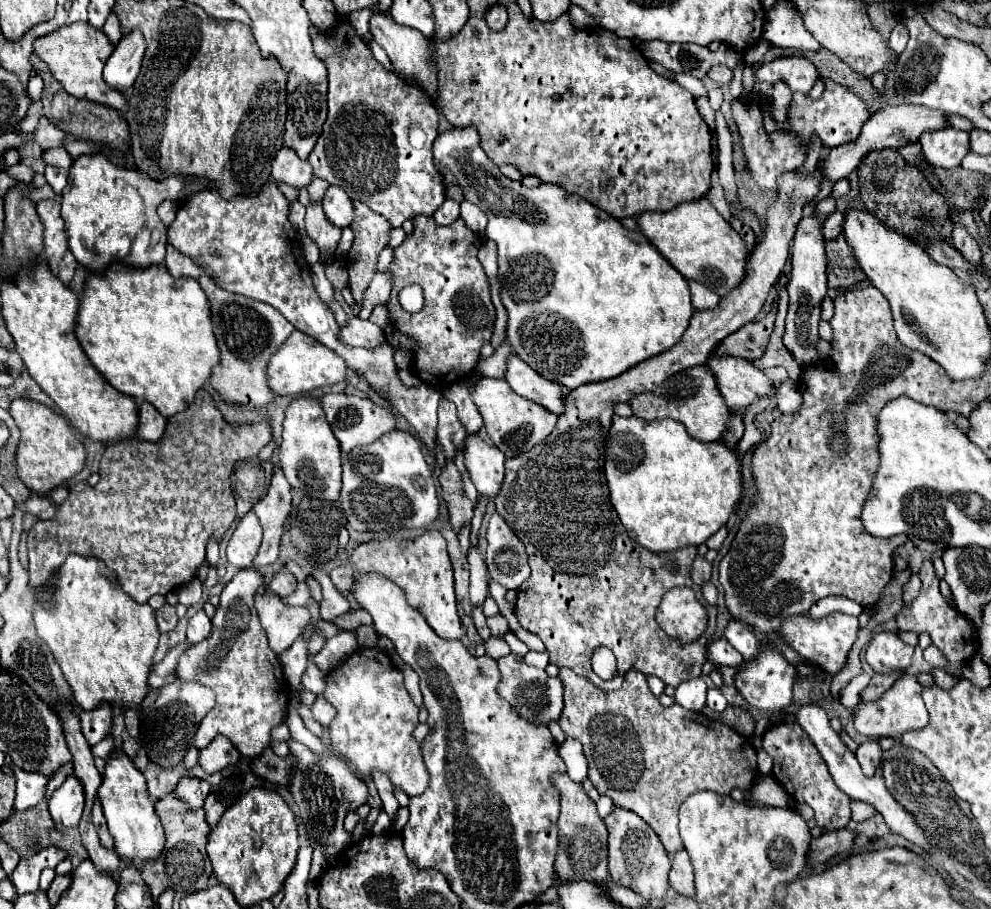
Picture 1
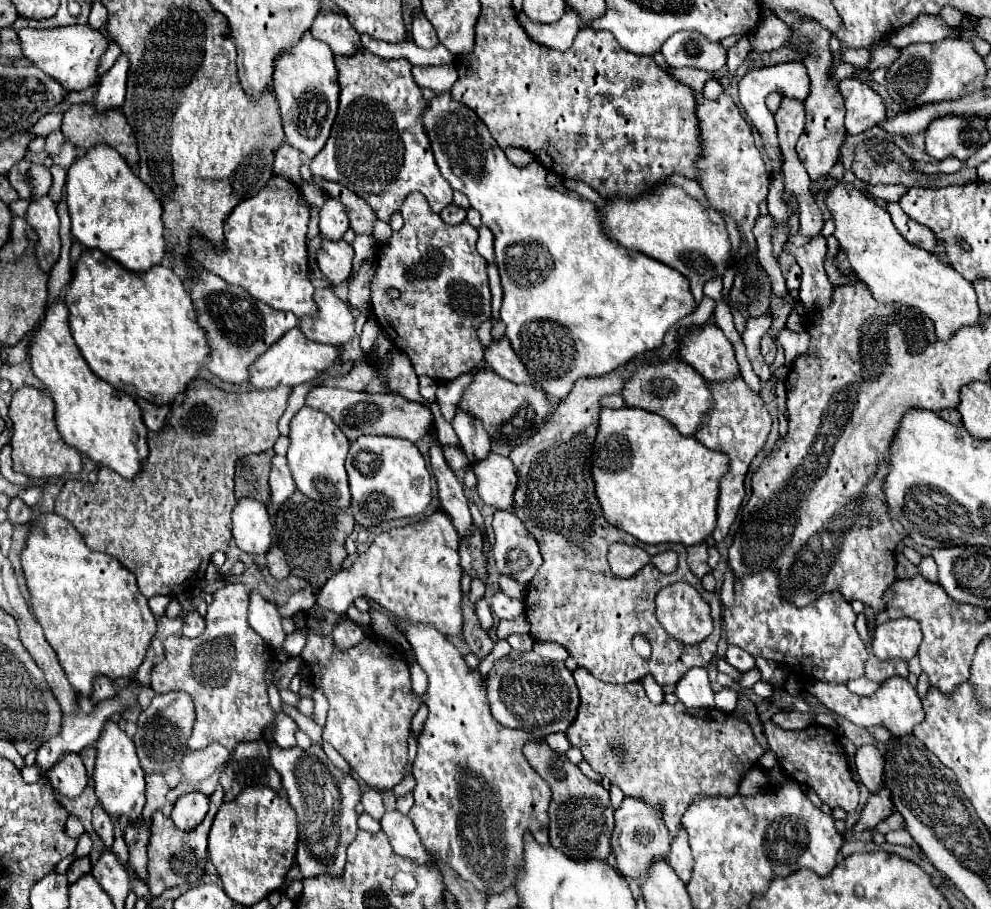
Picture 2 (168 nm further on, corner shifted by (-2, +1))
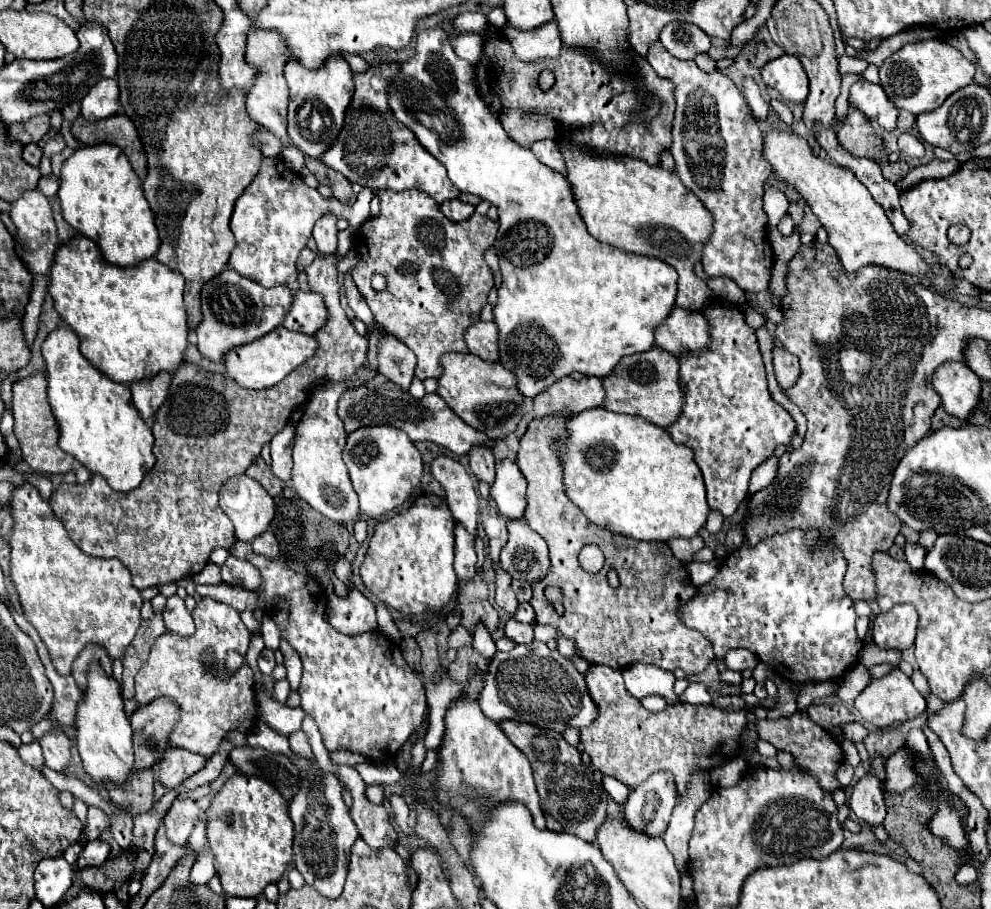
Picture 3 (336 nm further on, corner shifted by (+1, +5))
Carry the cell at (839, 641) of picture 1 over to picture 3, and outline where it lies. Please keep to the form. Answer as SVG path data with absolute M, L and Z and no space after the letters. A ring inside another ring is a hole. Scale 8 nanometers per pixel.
M790 530L766 538L756 546L744 542L722 560L718 574L698 588L694 598L681 609L680 618L685 626L692 626L710 640L712 650L720 660L732 648L746 648L790 682L838 680L858 662L862 650L862 640L854 630L854 602L842 588L844 572L846 560L842 558L842 552L836 546L822 542L818 530Z

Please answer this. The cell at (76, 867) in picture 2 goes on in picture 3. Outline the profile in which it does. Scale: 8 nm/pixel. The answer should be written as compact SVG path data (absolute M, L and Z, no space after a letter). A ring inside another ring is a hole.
M104 840L86 842L86 846L84 846L82 854L80 854L76 870L82 870L86 866L100 866L102 862L106 862L108 854L110 854L110 844L108 842L104 842Z

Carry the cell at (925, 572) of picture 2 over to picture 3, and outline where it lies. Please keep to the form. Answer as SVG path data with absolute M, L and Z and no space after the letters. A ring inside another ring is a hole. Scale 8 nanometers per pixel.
M906 542L904 547L905 560L910 564L914 572L922 571L924 569L924 562L926 558L926 551L923 547L915 547L917 543Z

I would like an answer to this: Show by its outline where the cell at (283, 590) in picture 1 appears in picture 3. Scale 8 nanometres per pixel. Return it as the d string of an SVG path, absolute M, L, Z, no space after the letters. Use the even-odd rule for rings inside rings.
M266 530L266 534L260 534L254 542L252 542L252 548L256 554L262 554L266 558L276 558L280 548L278 548L278 542L272 534L272 530Z

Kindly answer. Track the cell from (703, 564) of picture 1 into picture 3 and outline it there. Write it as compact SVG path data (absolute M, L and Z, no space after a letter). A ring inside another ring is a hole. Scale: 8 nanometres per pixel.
M696 534L692 538L672 538L668 540L668 546L672 550L672 554L680 560L680 562L692 562L692 556L704 546L702 538Z

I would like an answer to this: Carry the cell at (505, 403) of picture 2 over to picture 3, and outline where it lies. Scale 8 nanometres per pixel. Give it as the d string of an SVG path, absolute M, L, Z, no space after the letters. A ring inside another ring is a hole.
M444 354L442 374L438 378L438 394L444 402L470 426L484 432L488 438L500 440L506 434L514 432L522 412L524 398L516 388L516 378L498 362L486 362L474 354Z

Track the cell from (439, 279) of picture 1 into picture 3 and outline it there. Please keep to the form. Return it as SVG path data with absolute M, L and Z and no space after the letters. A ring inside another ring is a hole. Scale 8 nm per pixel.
M378 190L378 198L380 214L376 218L368 218L354 234L354 248L360 256L360 262L352 268L352 276L360 294L368 302L376 322L390 334L398 336L416 354L416 376L420 380L438 378L442 372L442 366L438 364L442 354L468 354L468 348L464 344L466 326L480 318L480 310L486 304L486 296L494 286L494 276L488 264L484 262L484 252L494 244L498 222L478 212L474 212L466 222L452 222L440 212L438 202L418 190ZM374 274L382 274L386 278L388 286L384 292L376 292L372 288L370 280Z

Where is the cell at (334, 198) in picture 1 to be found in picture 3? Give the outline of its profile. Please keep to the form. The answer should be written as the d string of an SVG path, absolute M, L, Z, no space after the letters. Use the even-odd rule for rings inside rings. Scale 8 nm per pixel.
M326 214L326 216L322 216L316 222L316 226L314 226L314 240L316 240L320 256L334 254L336 244L338 244L336 234L338 234L338 228L336 228L336 218L334 216Z

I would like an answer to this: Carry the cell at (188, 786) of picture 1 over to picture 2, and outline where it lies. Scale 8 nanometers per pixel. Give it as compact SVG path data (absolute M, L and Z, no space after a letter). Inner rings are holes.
M189 792L181 796L171 812L171 818L179 830L193 830L205 818L209 810L209 796L201 792Z

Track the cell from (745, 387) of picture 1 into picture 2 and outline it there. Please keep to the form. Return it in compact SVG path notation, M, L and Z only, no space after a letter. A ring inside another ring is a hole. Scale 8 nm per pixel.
M713 324L689 334L681 342L679 356L709 382L733 382L741 376L731 342Z

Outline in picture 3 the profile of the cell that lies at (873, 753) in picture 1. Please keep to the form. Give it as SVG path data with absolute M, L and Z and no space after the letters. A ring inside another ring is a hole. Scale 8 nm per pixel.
M868 772L862 780L856 782L850 796L850 808L868 826L878 826L884 822L886 804L884 804L880 782L874 774Z

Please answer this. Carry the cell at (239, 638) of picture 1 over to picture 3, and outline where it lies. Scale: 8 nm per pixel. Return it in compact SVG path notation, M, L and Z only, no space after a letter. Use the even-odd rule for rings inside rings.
M212 598L198 600L192 618L196 624L192 636L164 632L156 638L148 660L138 670L136 700L140 706L146 706L160 696L174 700L180 708L180 720L170 732L170 744L208 758L216 752L226 732L238 730L246 734L256 722L252 668L244 662L232 678L224 678L226 654L234 650L244 656L250 642L250 630L242 624L238 610Z

